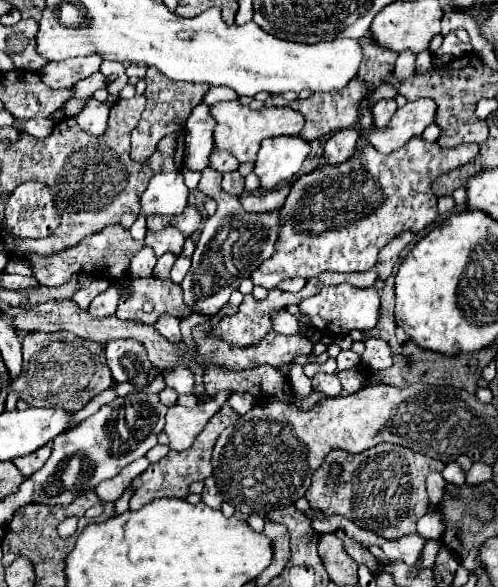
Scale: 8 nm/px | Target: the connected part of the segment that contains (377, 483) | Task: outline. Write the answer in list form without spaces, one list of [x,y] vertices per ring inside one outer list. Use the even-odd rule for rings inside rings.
[[[377,444],[361,454],[349,454],[345,450],[333,450],[325,456],[323,464],[315,470],[313,482],[305,494],[313,510],[329,514],[341,514],[359,528],[371,530],[387,540],[399,540],[401,536],[415,534],[415,522],[427,514],[425,476],[429,470],[443,470],[441,460],[433,460],[425,454],[401,448],[397,444]],[[337,460],[343,466],[341,482],[331,482],[327,470]]]

